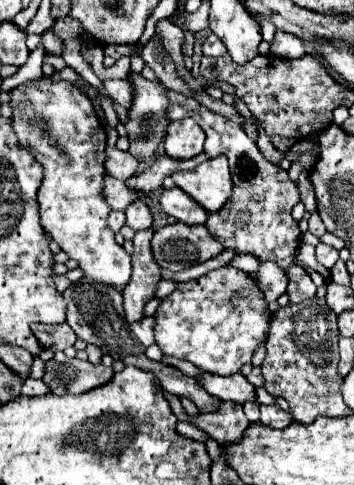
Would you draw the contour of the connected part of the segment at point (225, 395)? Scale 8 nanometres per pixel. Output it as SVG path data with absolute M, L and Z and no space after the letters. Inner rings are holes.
M204 373L198 379L204 383L204 387L208 387L210 395L218 395L222 401L232 401L238 405L248 401L256 403L256 387L242 373L234 373L230 377Z

